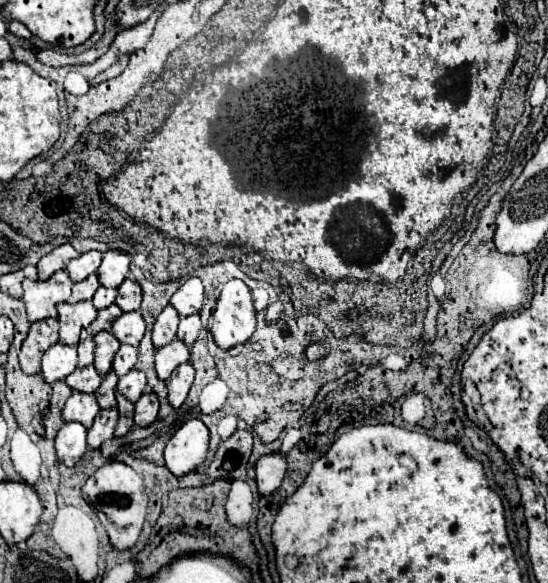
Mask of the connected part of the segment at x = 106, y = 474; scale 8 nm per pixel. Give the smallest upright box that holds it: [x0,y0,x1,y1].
[82,460,148,550]

